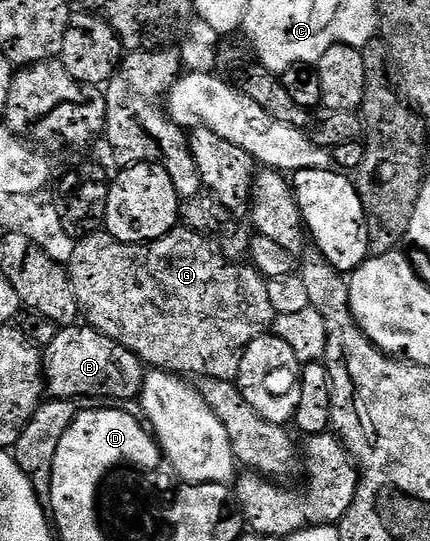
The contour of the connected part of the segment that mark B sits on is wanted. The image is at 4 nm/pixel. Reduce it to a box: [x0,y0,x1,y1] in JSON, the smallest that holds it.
[42,326,145,401]

